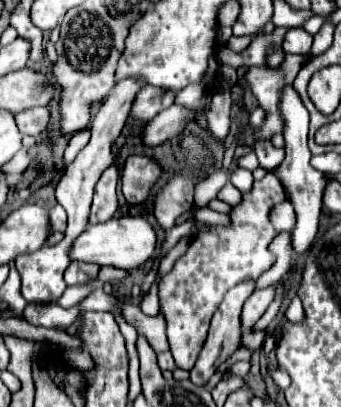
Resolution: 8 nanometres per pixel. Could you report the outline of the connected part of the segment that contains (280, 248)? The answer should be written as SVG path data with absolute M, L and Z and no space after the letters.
M280 236L272 242L270 246L272 254L276 256L276 266L270 268L270 272L264 272L258 280L256 280L256 290L264 290L266 286L274 286L286 272L292 260L292 246L290 246L290 236Z

